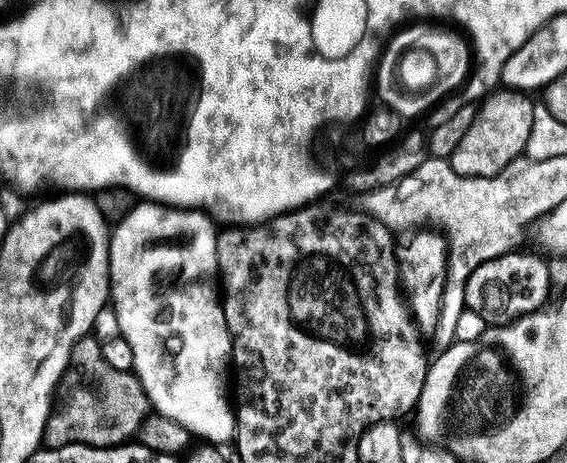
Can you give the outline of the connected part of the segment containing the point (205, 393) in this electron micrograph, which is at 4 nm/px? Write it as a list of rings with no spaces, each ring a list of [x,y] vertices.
[[[140,200],[125,215],[125,219],[114,222],[110,230],[111,242],[109,243],[109,271],[111,272],[111,296],[110,304],[114,306],[117,323],[120,324],[119,336],[129,343],[133,351],[133,372],[135,378],[141,383],[145,395],[151,400],[151,408],[160,417],[168,417],[181,427],[185,427],[192,438],[210,443],[215,447],[223,447],[230,442],[235,435],[235,409],[232,398],[229,396],[229,366],[231,365],[231,332],[227,326],[227,320],[223,314],[221,289],[217,284],[219,264],[217,263],[217,225],[208,214],[201,209],[181,209],[173,205],[160,205],[158,201]]]

